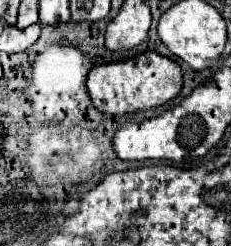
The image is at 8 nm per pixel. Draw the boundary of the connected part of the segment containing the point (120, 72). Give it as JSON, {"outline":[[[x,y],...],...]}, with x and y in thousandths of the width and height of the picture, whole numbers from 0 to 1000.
{"outline":[[[654,207],[524,256],[429,264],[377,305],[377,370],[394,386],[394,411],[429,451],[463,467],[619,459],[697,435],[775,386],[784,346],[792,346],[784,272],[758,248]]]}

